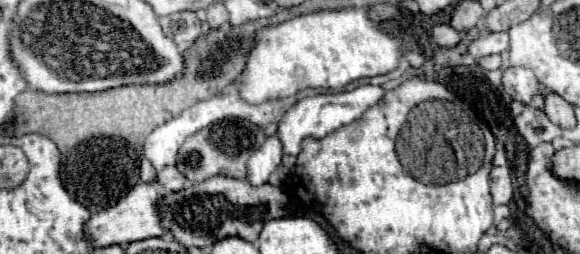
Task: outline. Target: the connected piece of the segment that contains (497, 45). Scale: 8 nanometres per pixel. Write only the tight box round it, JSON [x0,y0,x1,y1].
[469,32,509,58]

